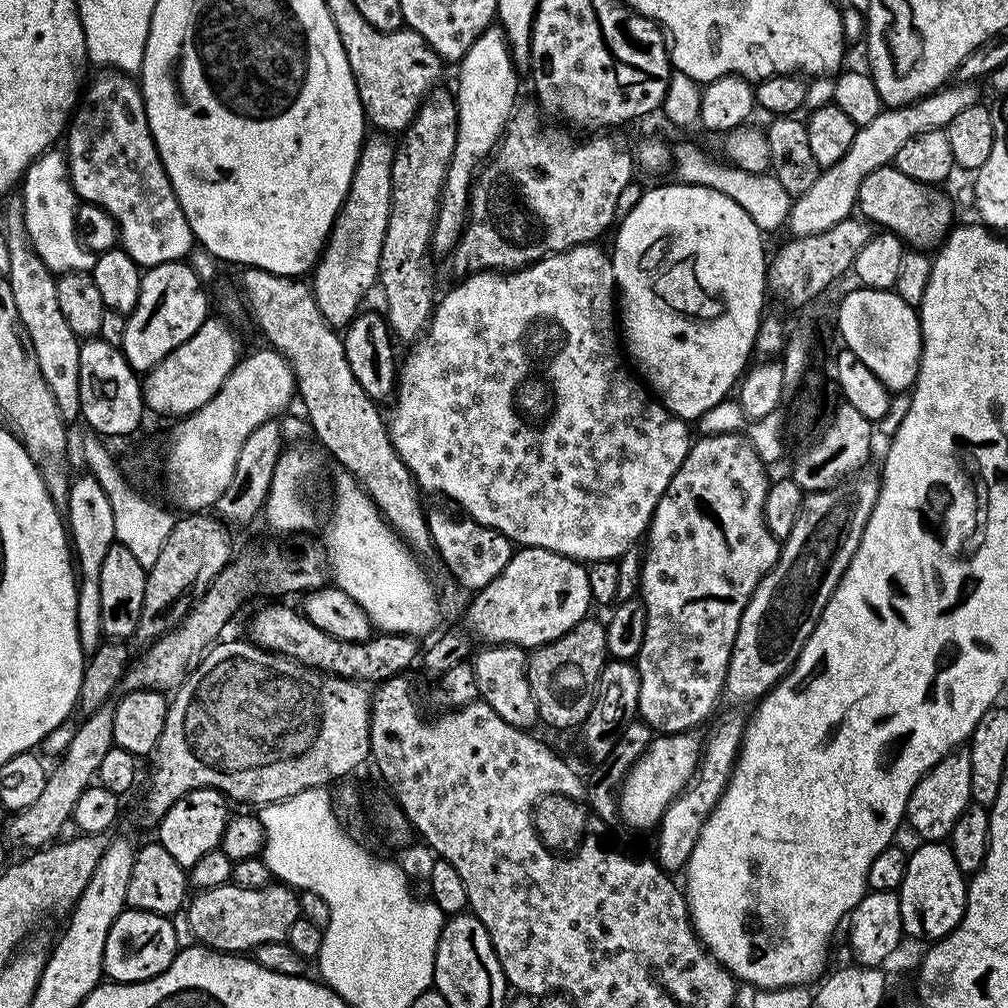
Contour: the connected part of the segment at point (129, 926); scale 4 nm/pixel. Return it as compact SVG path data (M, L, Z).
M128 908L118 914L114 926L110 926L110 934L106 934L104 976L118 984L153 980L167 970L170 962L174 962L177 951L174 926L169 917Z

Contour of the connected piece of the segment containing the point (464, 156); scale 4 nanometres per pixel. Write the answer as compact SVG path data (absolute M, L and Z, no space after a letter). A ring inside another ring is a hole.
M489 26L484 29L483 34L466 50L464 57L458 61L460 73L456 76L456 141L454 142L454 154L450 158L450 166L446 174L444 189L440 195L440 209L432 235L431 251L444 256L455 249L456 243L460 240L460 233L464 230L466 217L469 215L468 197L472 195L472 182L478 169L495 152L500 137L504 135L508 121L514 115L512 107L516 104L516 95L520 92L520 80L516 77L518 65L512 58L512 49L508 41L504 39L504 30L499 26Z

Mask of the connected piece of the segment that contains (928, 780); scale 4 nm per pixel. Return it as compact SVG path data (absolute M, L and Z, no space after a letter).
M957 750L951 752L949 756L943 756L937 764L935 764L922 779L918 782L918 786L914 786L914 790L908 799L908 811L906 813L907 827L912 827L924 842L944 842L951 837L954 830L954 822L958 822L958 818L973 803L972 791L970 790L970 754L966 750Z

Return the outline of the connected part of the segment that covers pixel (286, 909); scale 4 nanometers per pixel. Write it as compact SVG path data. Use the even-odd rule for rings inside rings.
M229 882L217 888L205 888L197 891L195 895L186 904L186 911L190 918L190 930L203 947L214 948L217 952L244 954L249 950L256 949L259 944L287 941L290 926L294 926L294 922L301 919L302 916L297 893L287 884L279 882L269 882L258 890L246 890Z

